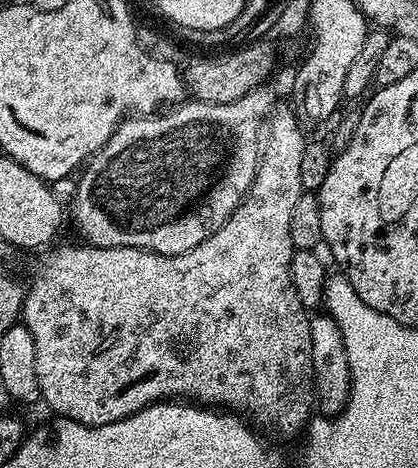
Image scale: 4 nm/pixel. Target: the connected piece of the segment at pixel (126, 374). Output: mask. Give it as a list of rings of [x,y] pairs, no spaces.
[[[281,106],[271,111],[268,117],[268,143],[261,149],[256,178],[248,194],[243,198],[240,207],[228,218],[228,222],[224,222],[224,226],[220,226],[220,230],[213,232],[207,240],[200,242],[200,246],[184,254],[165,256],[141,248],[96,248],[93,244],[77,242],[78,244],[72,245],[71,248],[58,248],[55,252],[45,253],[47,256],[34,268],[34,285],[31,288],[29,285],[22,297],[20,320],[32,334],[32,342],[36,342],[36,378],[40,382],[42,400],[54,411],[51,413],[55,417],[75,420],[81,424],[91,424],[95,428],[120,422],[144,410],[149,404],[179,400],[237,414],[253,422],[259,429],[267,428],[278,436],[294,436],[298,431],[299,435],[309,425],[316,408],[311,317],[305,306],[301,304],[293,286],[290,263],[296,249],[289,233],[292,210],[304,193],[304,189],[300,186],[300,158],[304,158],[308,137],[302,133],[302,128],[298,125],[299,117],[293,111],[291,112]]]

